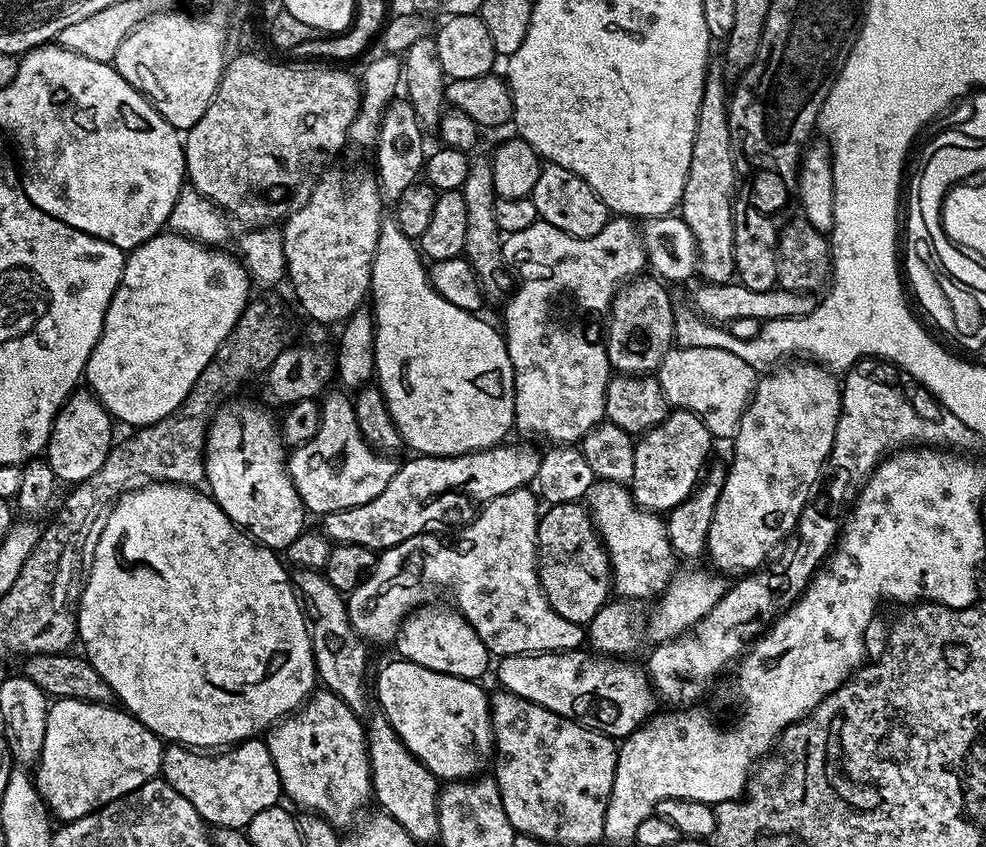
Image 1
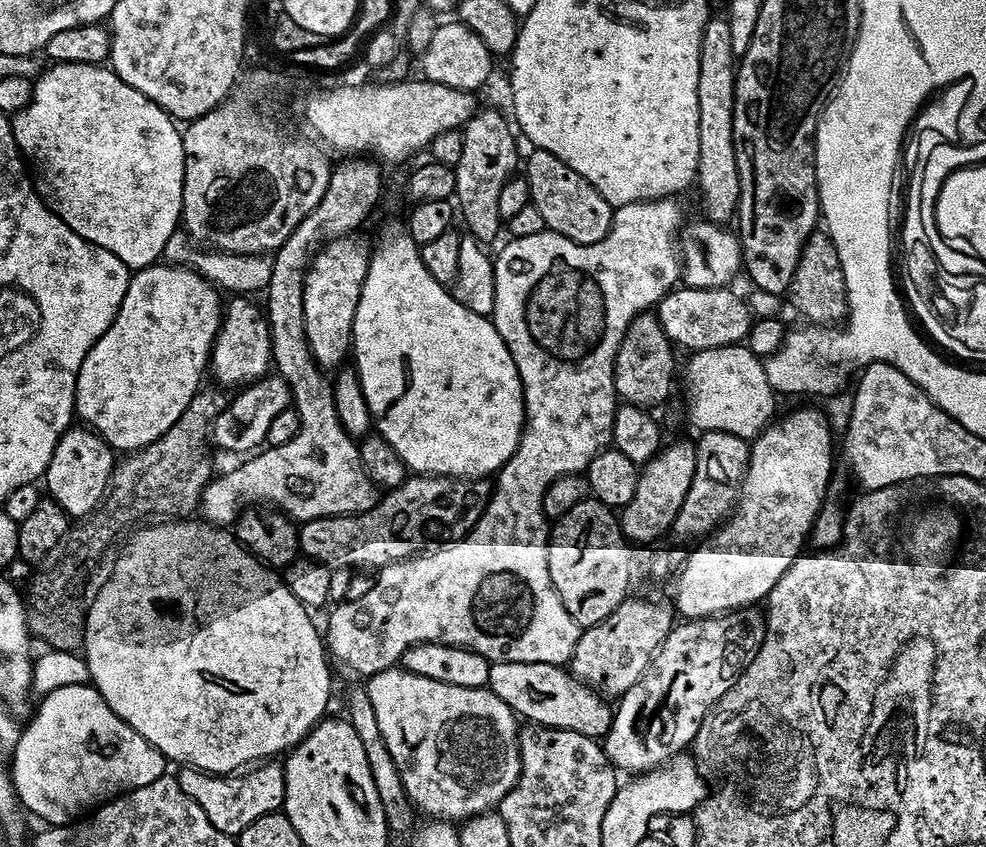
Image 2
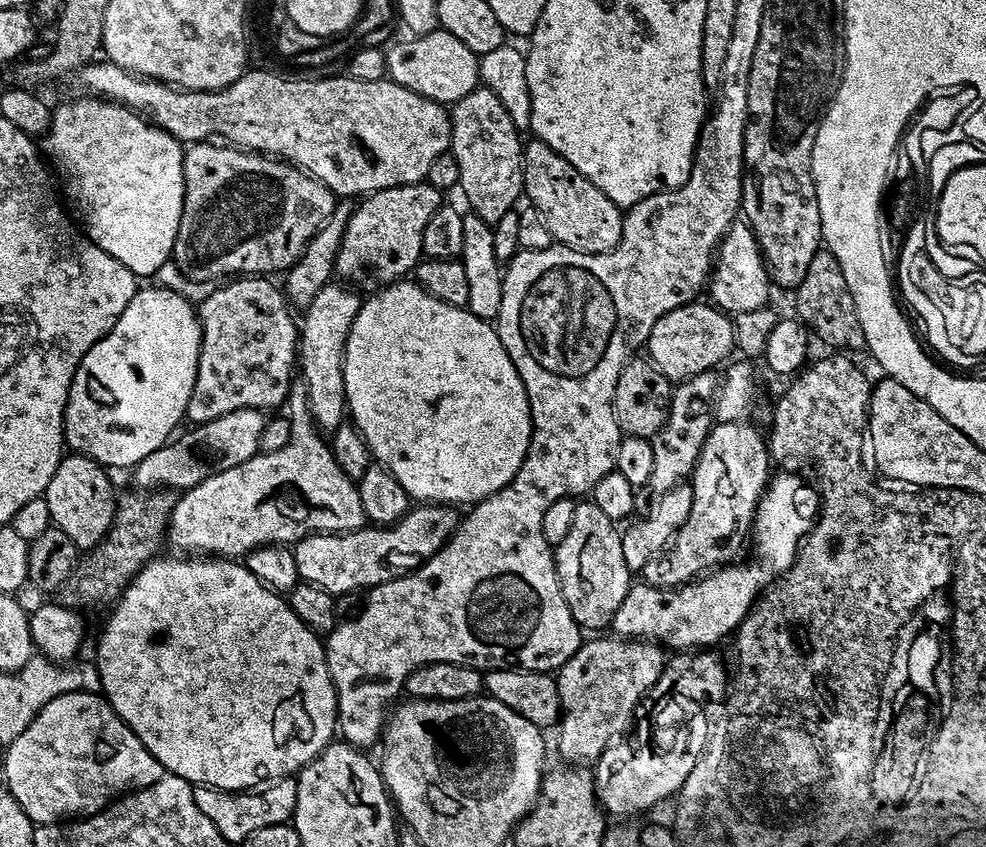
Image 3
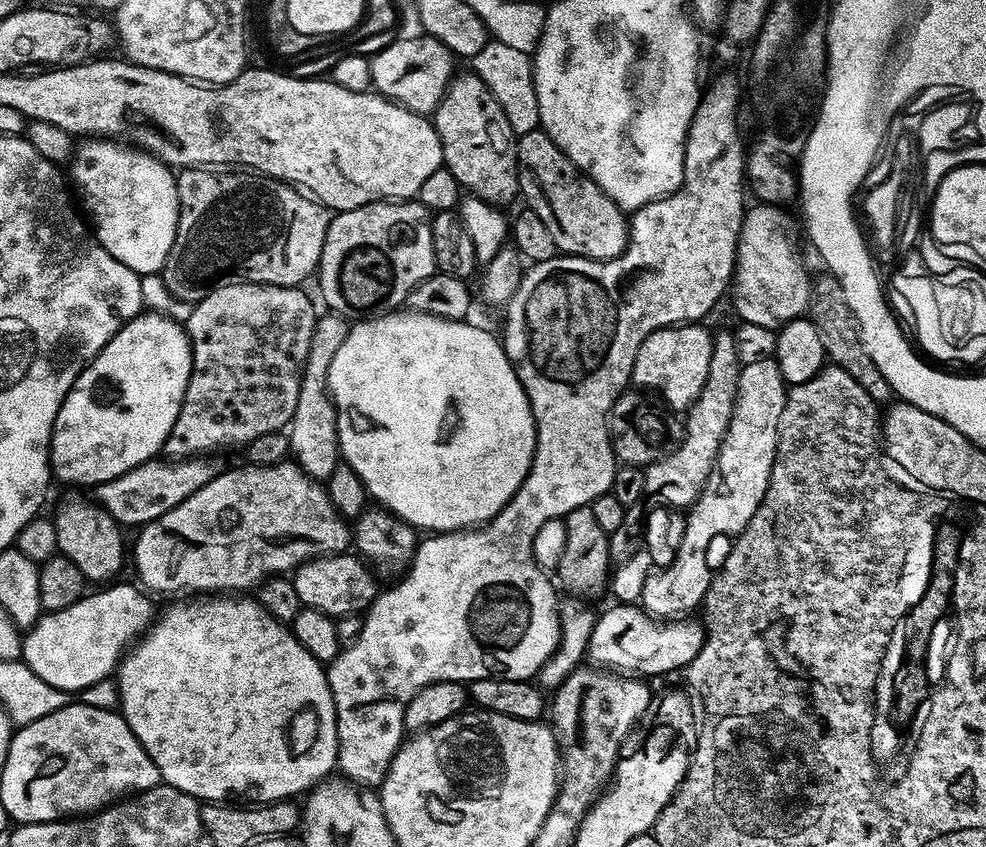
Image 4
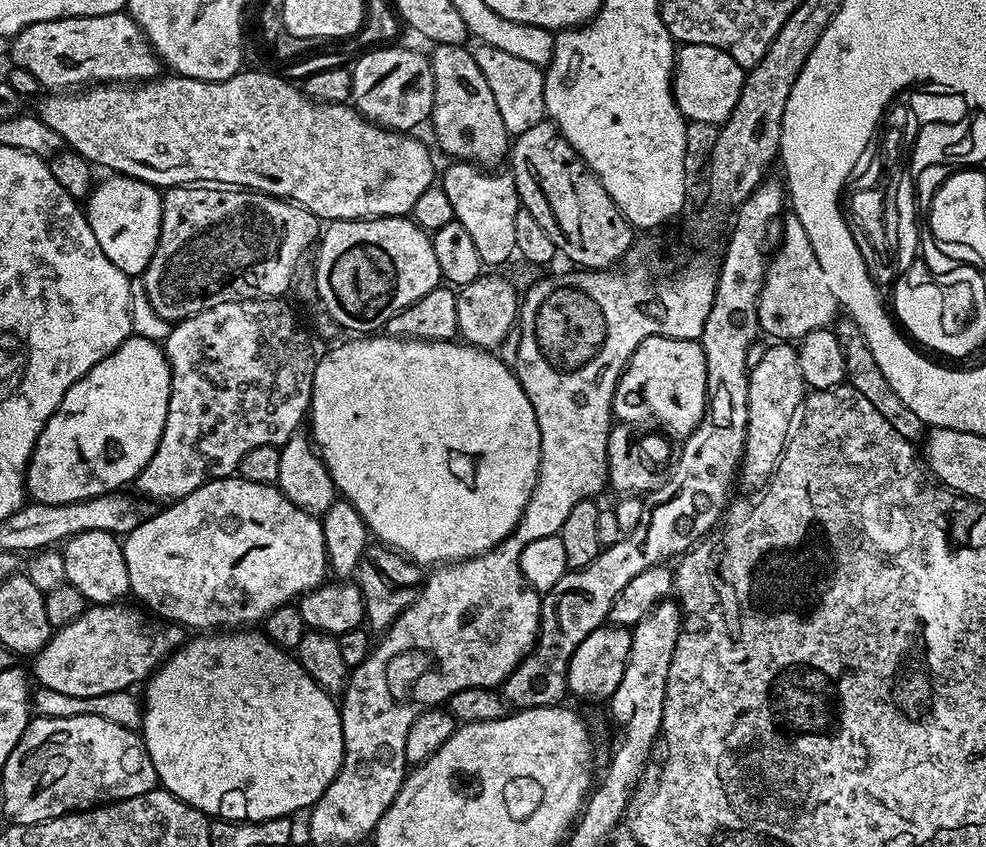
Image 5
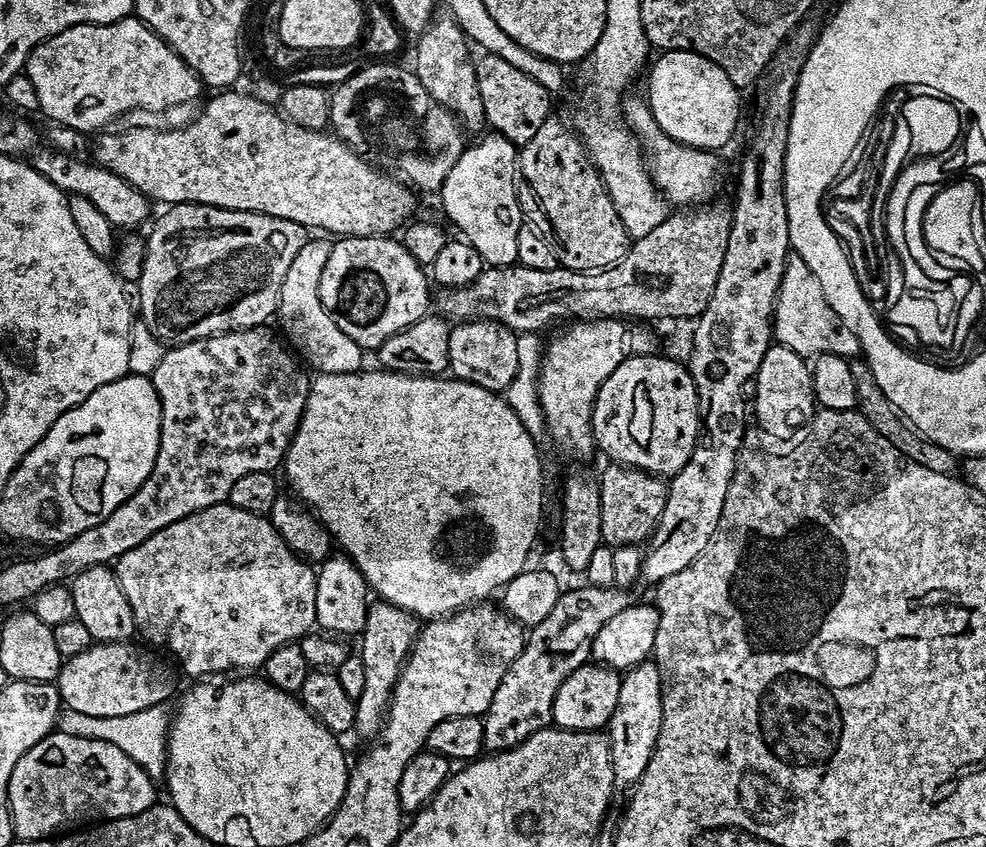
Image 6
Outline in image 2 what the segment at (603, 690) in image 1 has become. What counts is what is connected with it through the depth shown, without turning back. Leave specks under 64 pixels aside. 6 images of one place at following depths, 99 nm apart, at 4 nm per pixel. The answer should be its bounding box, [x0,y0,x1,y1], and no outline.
[487,662,613,738]

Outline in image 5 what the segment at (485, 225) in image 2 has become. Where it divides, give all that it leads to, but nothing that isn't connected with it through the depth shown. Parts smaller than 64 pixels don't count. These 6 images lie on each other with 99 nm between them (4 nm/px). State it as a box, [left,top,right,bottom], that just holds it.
[430,44,510,166]

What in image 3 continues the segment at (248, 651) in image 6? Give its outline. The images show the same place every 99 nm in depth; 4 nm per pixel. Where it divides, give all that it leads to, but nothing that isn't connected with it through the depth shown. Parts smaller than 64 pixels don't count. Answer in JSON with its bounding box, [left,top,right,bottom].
[166,378,366,558]

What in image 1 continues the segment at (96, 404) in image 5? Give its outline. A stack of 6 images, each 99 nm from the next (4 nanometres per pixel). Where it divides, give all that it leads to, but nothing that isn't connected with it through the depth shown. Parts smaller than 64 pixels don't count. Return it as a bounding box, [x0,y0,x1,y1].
[83,230,250,429]

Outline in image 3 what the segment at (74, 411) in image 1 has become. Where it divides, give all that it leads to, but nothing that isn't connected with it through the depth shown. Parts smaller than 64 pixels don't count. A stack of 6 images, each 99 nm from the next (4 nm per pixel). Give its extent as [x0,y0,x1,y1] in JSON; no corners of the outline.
[43,454,118,549]

